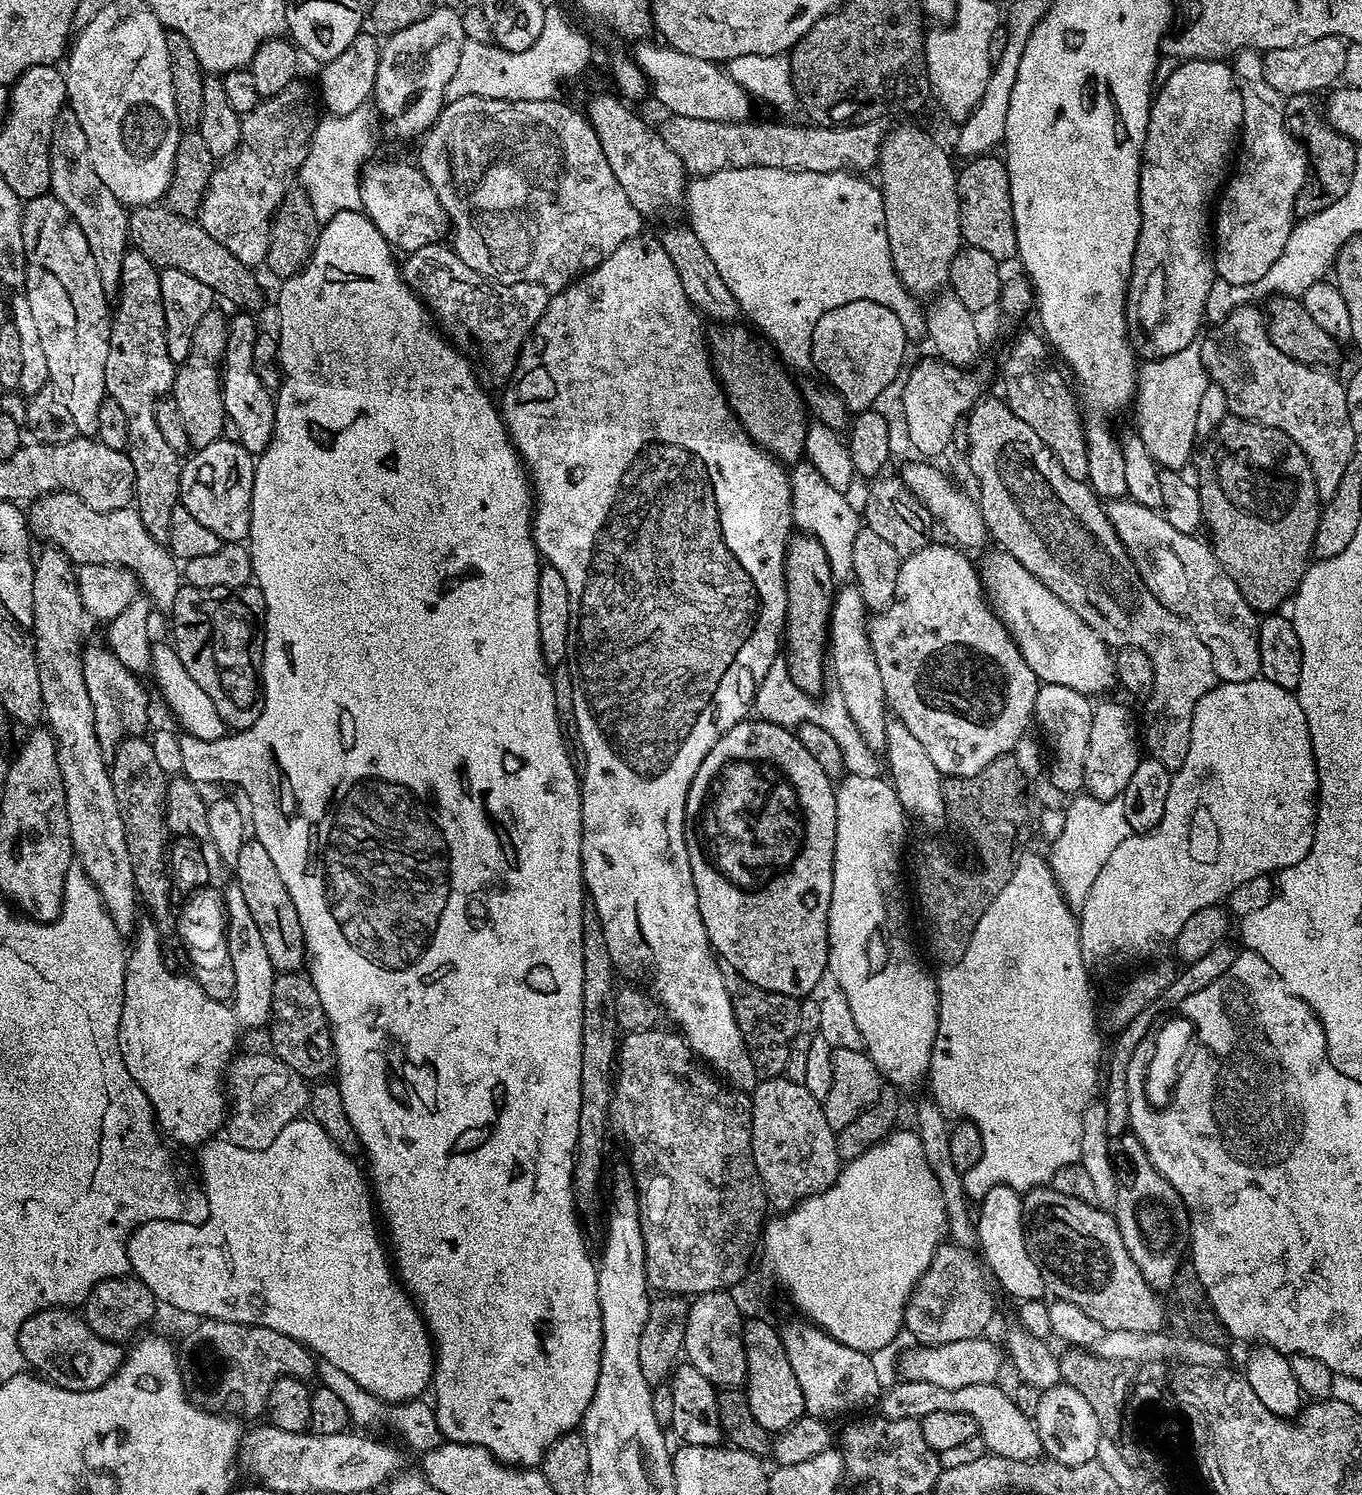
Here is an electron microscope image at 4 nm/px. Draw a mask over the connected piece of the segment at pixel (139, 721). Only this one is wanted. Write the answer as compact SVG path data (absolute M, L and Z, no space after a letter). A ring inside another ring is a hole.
M87 645L81 656L83 676L86 678L91 705L94 707L95 733L98 734L99 744L105 748L109 747L110 737L113 736L118 725L128 728L127 731L133 736L145 737L149 733L150 696L139 681L141 679L129 671L124 663L116 661L111 649L103 645L101 647Z

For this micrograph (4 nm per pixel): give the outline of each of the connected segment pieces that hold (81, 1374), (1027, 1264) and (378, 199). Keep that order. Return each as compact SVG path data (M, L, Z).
M43 1308L36 1312L22 1326L18 1334L18 1346L24 1355L24 1363L33 1373L39 1374L45 1381L51 1382L57 1388L85 1392L101 1388L118 1369L126 1355L121 1345L113 1344L111 1340L103 1340L90 1330L90 1326L75 1311L67 1308Z
M1005 1184L988 1190L979 1203L980 1214L976 1216L976 1235L978 1248L982 1250L982 1260L989 1273L994 1274L1001 1286L1017 1301L1039 1300L1045 1297L1047 1288L1042 1272L1029 1248L1024 1236L1024 1207L1021 1193Z
M400 160L369 163L360 178L360 205L389 244L399 251L401 248L404 254L443 241L450 232L448 215L442 202L438 202L434 186L430 186L415 163L403 164Z

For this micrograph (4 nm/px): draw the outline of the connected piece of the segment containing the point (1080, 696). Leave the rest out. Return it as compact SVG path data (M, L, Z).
M1043 683L1035 696L1034 718L1046 732L1050 748L1051 784L1062 792L1079 793L1085 780L1086 752L1090 742L1093 703L1085 693L1057 683Z

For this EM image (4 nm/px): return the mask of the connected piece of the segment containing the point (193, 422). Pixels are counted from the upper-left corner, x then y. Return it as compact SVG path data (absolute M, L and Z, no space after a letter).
M219 310L206 313L198 321L190 342L190 354L187 361L177 367L176 380L172 383L170 398L178 406L178 414L182 414L182 422L186 422L186 434L193 449L210 446L210 442L221 439L226 432L222 365L226 354L228 321L229 317L223 316Z

